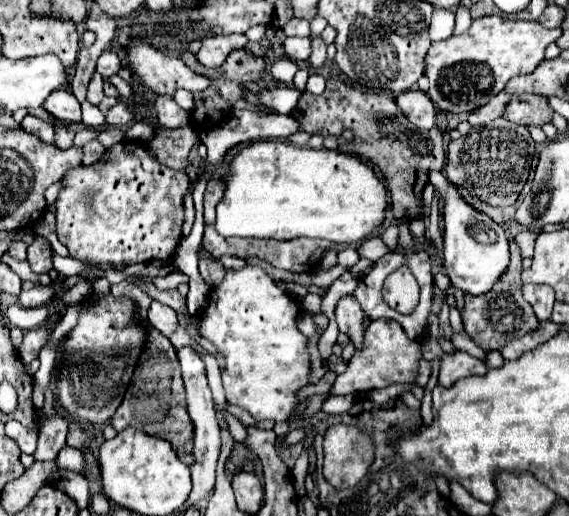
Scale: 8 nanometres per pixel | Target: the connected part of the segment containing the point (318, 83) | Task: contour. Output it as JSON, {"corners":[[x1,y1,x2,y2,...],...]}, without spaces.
{"corners":[[313,73,313,75,309,77,307,91,309,91,309,93,315,93,315,95,321,95,321,93,325,91,325,79,323,79,319,73]]}

